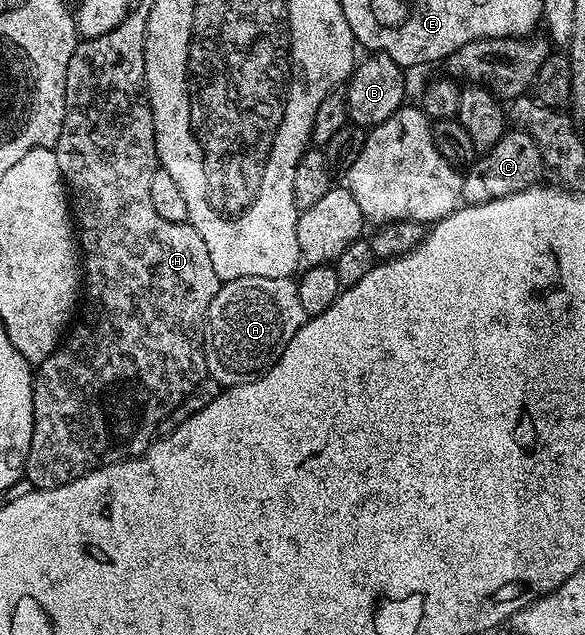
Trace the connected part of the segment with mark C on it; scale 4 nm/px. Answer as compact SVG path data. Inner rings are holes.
M513 127L501 136L495 147L484 150L461 178L461 201L466 205L482 205L491 199L522 193L542 180L541 152L531 135Z

